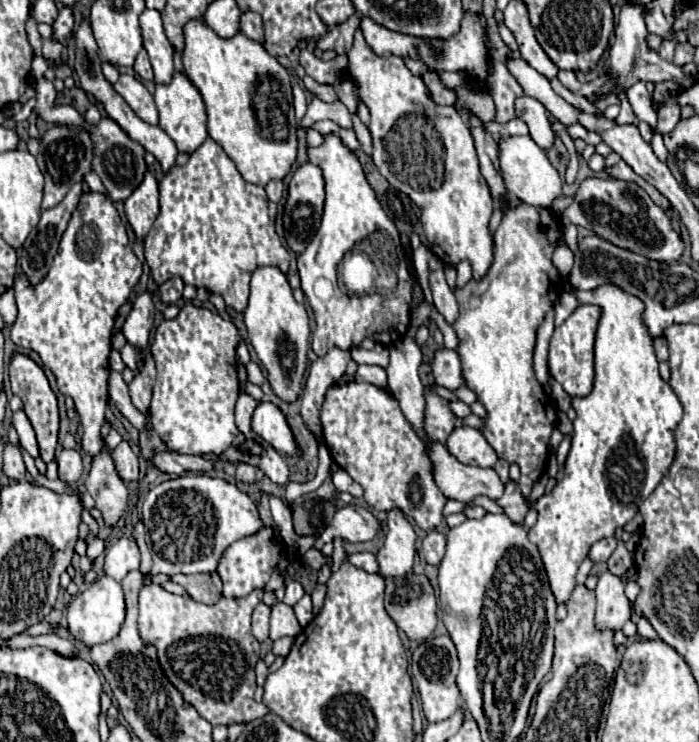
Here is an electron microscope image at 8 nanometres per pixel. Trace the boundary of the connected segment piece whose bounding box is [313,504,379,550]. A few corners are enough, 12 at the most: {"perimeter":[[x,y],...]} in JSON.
{"perimeter":[[347,504],[337,510],[313,547],[337,537],[367,542],[379,522],[367,508]]}

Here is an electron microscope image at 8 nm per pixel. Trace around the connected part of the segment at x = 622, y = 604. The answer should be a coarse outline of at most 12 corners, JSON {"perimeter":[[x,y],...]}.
{"perimeter":[[601,574],[597,626],[619,630],[631,618],[623,582]]}

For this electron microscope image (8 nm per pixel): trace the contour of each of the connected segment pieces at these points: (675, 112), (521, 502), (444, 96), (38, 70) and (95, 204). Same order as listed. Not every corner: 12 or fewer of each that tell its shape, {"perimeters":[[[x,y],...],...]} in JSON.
{"perimeters":[[[669,100],[661,106],[657,128],[669,134],[681,120],[679,106]],[[509,480],[497,500],[513,522],[523,522],[527,500],[521,486]],[[435,70],[423,80],[437,104],[457,104],[457,92],[447,88]],[[34,55],[31,75],[40,78],[52,66],[62,62],[45,60],[42,55]],[[85,192],[47,276],[13,284],[17,346],[99,428],[115,314],[141,262]]]}

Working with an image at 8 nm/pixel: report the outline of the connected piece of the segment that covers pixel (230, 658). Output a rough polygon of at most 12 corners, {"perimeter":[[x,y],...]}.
{"perimeter":[[263,590],[217,604],[139,592],[141,638],[213,726],[253,700]]}

